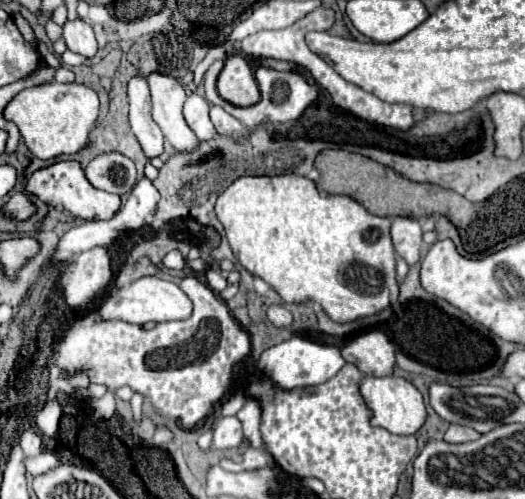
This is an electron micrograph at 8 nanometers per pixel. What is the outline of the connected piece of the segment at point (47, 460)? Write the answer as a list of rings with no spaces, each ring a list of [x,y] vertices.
[[[44,451],[38,457],[26,457],[26,469],[28,469],[28,475],[32,475],[32,477],[48,473],[50,469],[54,469],[58,465],[60,465],[60,459],[50,451]]]

